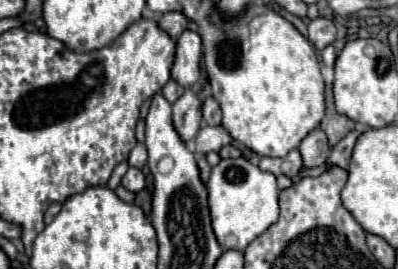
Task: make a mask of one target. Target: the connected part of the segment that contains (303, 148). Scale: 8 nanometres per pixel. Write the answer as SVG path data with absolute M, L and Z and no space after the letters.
M317 127L313 129L299 145L301 157L303 157L303 165L305 167L319 167L325 163L325 159L329 157L329 143L327 143L327 135Z

